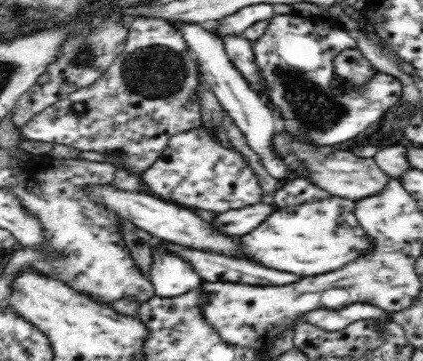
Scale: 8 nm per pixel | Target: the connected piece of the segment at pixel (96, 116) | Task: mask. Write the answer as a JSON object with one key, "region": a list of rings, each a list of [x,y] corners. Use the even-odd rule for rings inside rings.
{"region":[[[134,18],[129,21],[124,50],[115,57],[107,72],[95,84],[43,109],[29,123],[19,127],[19,135],[27,140],[70,145],[80,151],[114,153],[120,155],[122,165],[129,172],[140,175],[159,159],[172,135],[202,125],[198,100],[201,84],[198,64],[179,28],[163,19]]]}

